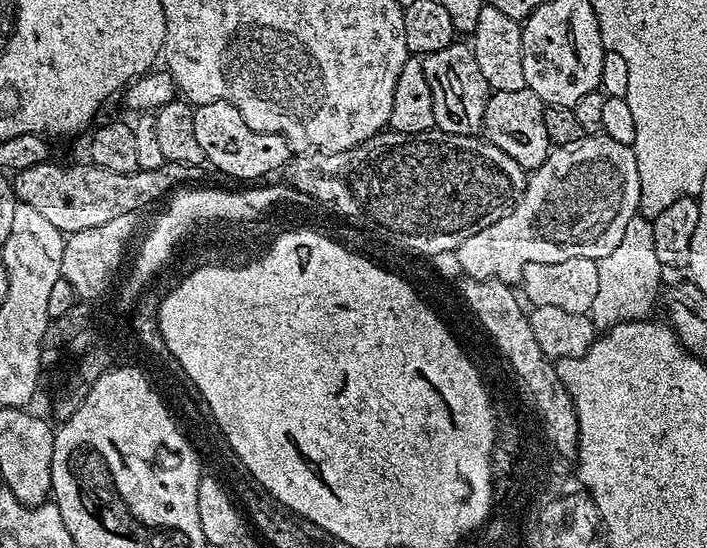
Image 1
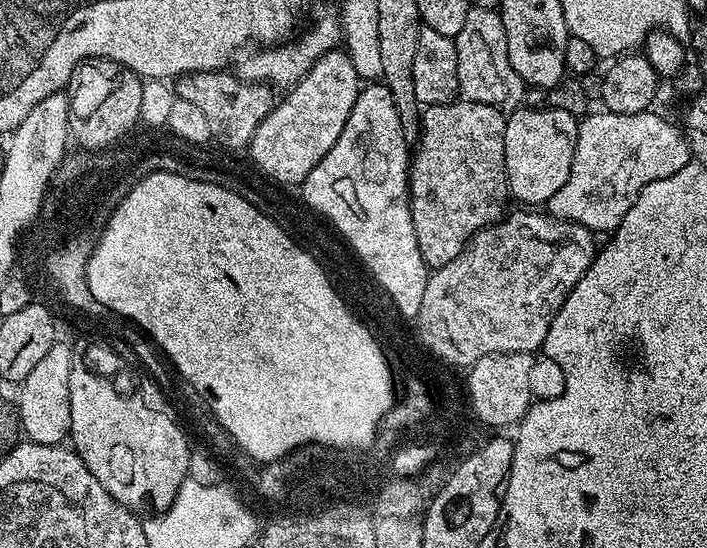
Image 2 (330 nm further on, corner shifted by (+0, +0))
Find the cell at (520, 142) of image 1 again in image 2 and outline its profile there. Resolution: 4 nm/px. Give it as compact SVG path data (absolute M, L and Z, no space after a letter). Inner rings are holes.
M463 98L450 104L430 104L423 109L420 118L420 139L415 145L414 155L411 157L408 169L408 205L412 211L414 230L418 234L418 250L422 250L422 258L428 263L429 269L435 270L446 266L448 262L454 262L454 258L458 258L458 254L462 254L462 250L470 243L476 233L481 232L483 228L488 228L491 224L500 223L509 211L510 193L508 191L508 175L504 165L505 119L505 113L501 112L499 108L486 106L485 104L475 104Z

